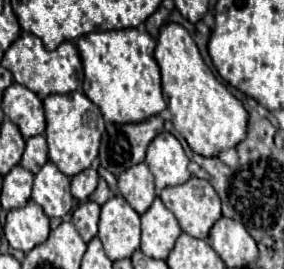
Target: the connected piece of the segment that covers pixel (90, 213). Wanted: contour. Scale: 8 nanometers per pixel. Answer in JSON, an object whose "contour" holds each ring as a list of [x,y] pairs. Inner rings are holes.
{"contour":[[[94,201],[82,203],[72,213],[72,223],[76,225],[86,243],[98,235],[98,219],[100,219],[100,205]]]}

